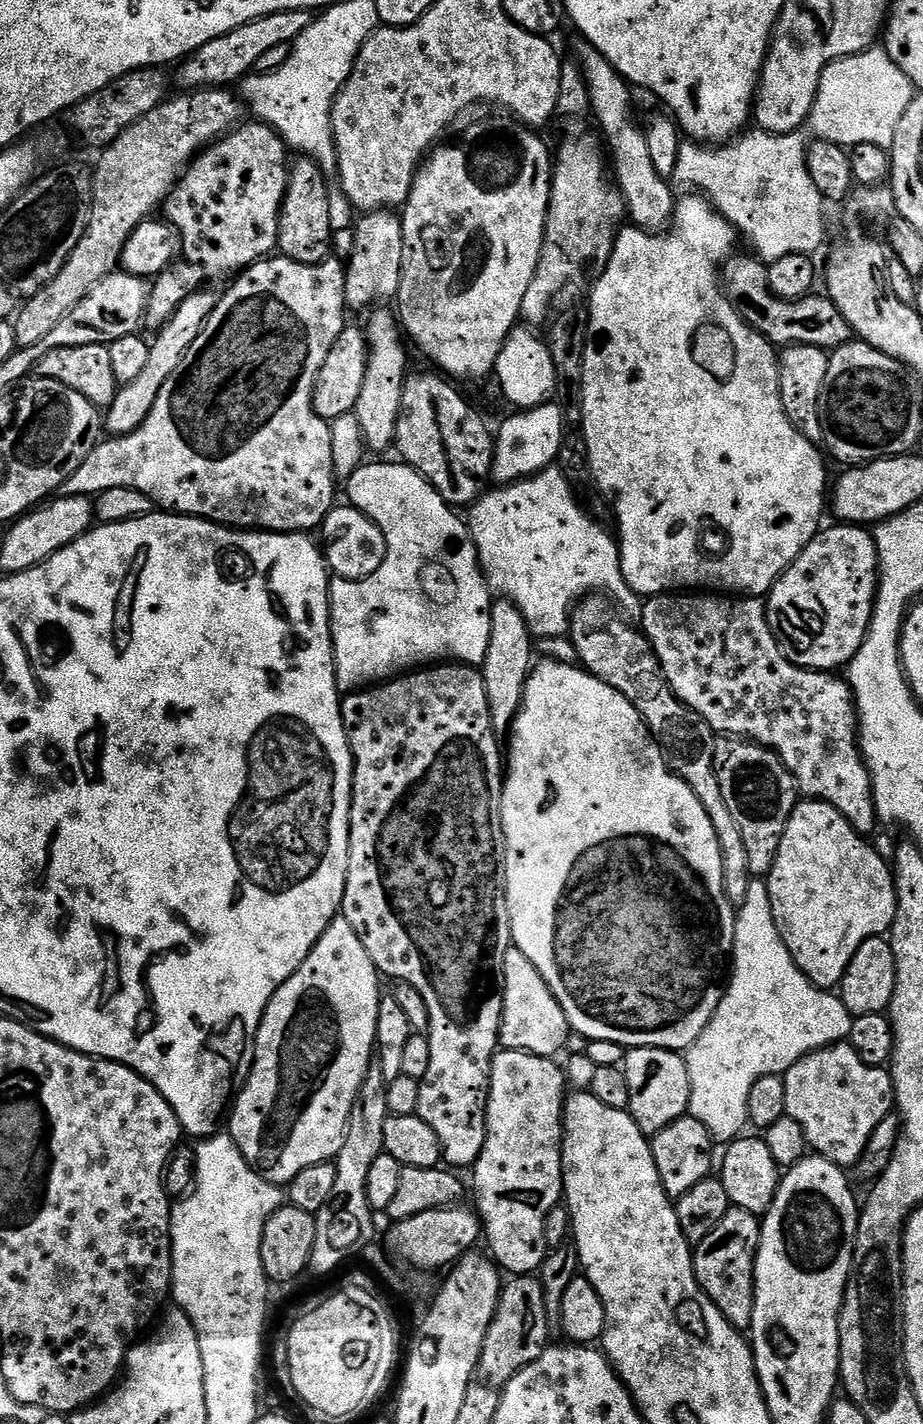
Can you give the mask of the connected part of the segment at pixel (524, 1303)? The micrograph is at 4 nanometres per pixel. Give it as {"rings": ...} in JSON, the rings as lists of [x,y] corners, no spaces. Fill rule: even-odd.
{"rings":[[[535,1275],[518,1276],[503,1285],[500,1301],[480,1355],[479,1375],[493,1386],[503,1386],[549,1347],[546,1300],[543,1286]],[[484,1375],[484,1376],[483,1376]]]}

